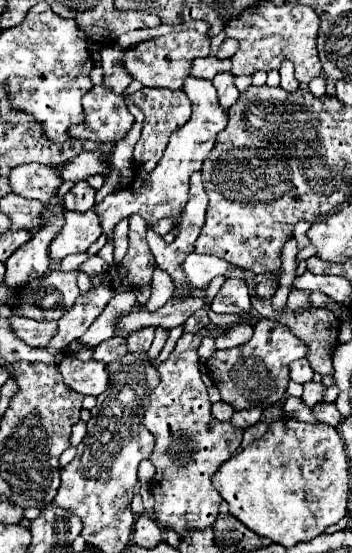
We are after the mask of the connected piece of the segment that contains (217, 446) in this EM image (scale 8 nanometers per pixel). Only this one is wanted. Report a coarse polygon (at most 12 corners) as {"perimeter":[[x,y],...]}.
{"perimeter":[[200,333],[156,367],[142,421],[166,531],[214,523],[244,435],[212,417]]}

